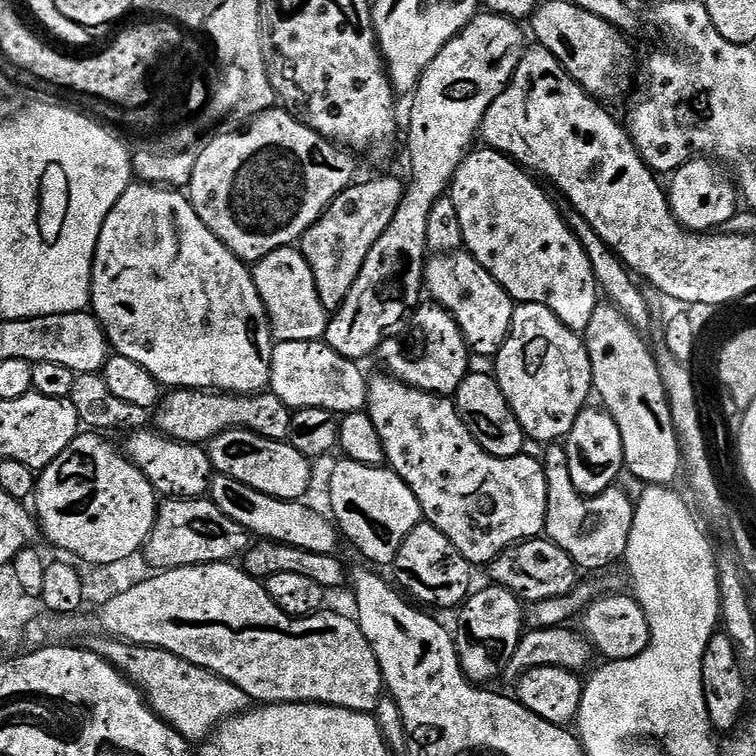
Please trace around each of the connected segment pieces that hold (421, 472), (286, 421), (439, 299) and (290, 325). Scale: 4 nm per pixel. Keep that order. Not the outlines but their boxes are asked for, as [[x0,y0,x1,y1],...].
[[366,374,548,566],[154,390,293,446],[424,250,514,358],[251,247,330,341]]

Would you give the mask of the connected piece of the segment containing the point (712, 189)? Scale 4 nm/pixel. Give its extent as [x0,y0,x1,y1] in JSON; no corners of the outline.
[666,158,738,234]

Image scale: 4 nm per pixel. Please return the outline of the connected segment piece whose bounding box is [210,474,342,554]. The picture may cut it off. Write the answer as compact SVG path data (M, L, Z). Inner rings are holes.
M213 475L210 499L218 510L222 510L222 514L226 514L226 518L234 518L238 526L261 541L288 544L291 548L301 548L314 554L333 554L337 551L336 547L342 544L342 533L331 519L314 513L303 502L279 500L235 478Z

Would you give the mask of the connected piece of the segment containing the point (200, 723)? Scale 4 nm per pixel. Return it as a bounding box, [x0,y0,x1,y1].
[91,638,250,742]

